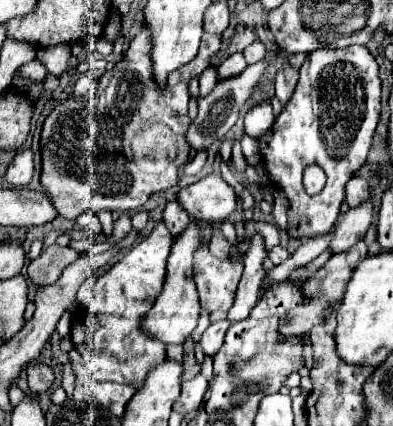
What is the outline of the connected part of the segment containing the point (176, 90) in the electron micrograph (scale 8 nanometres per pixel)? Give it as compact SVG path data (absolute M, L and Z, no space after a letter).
M143 25L127 55L111 69L111 103L97 103L95 117L83 115L83 105L77 105L77 99L71 97L45 119L41 183L53 197L59 215L77 219L85 211L133 211L153 193L177 185L179 171L191 155L191 145L185 139L189 129L189 81L209 67L221 49L221 37L205 33L195 59L171 71L163 87L155 81L151 47L151 29Z

